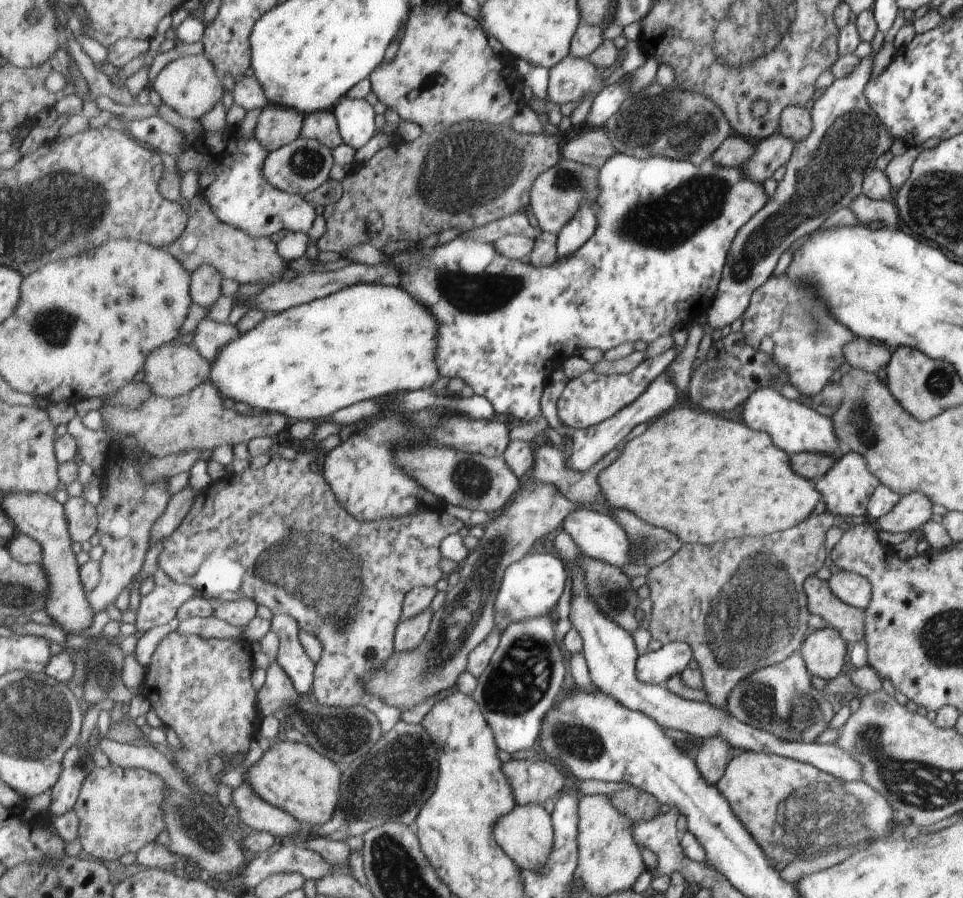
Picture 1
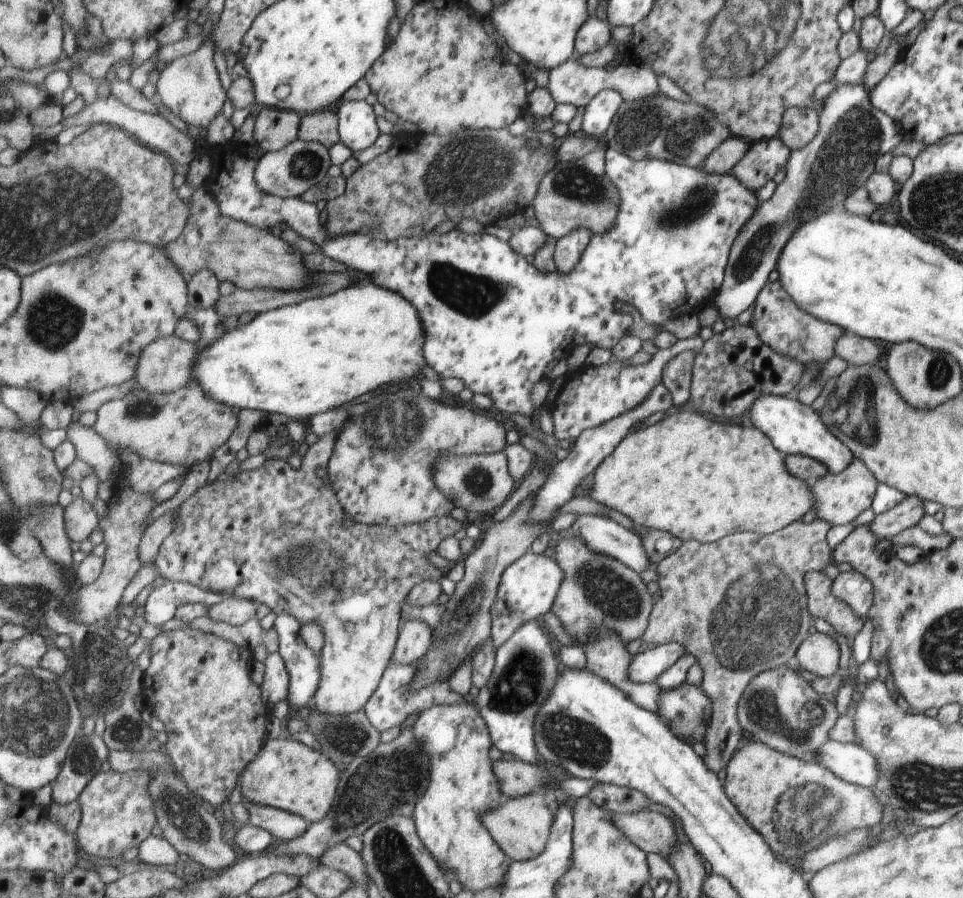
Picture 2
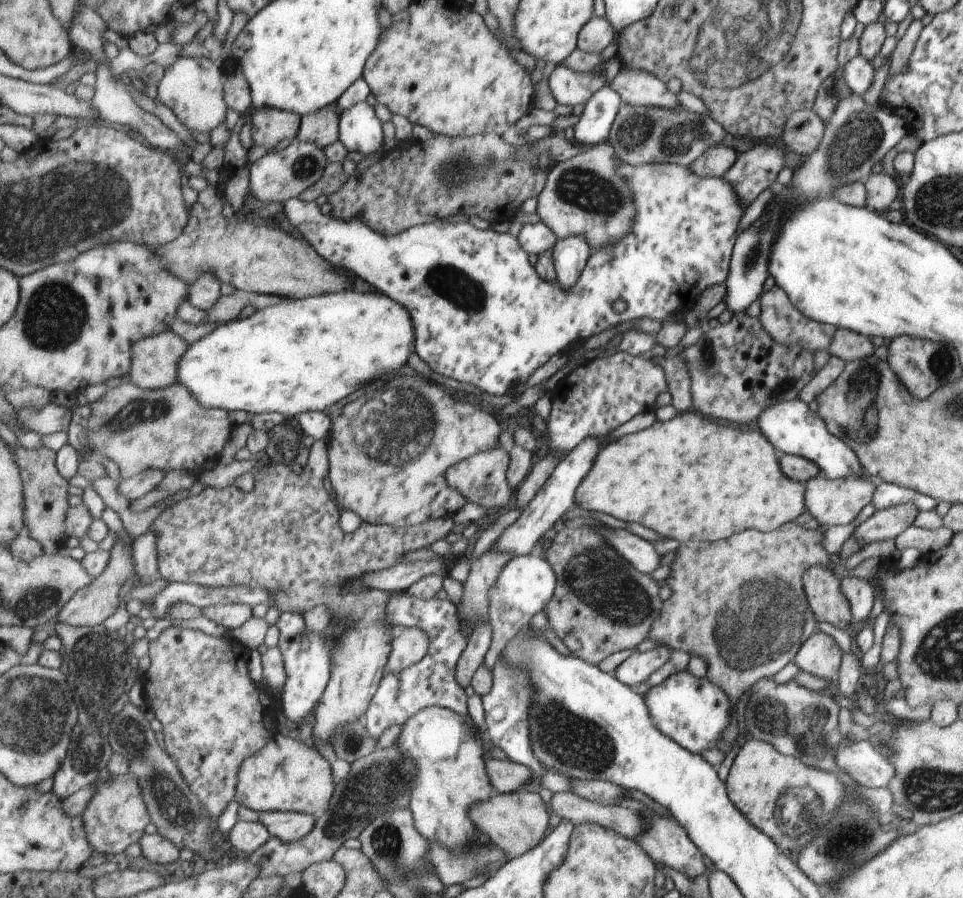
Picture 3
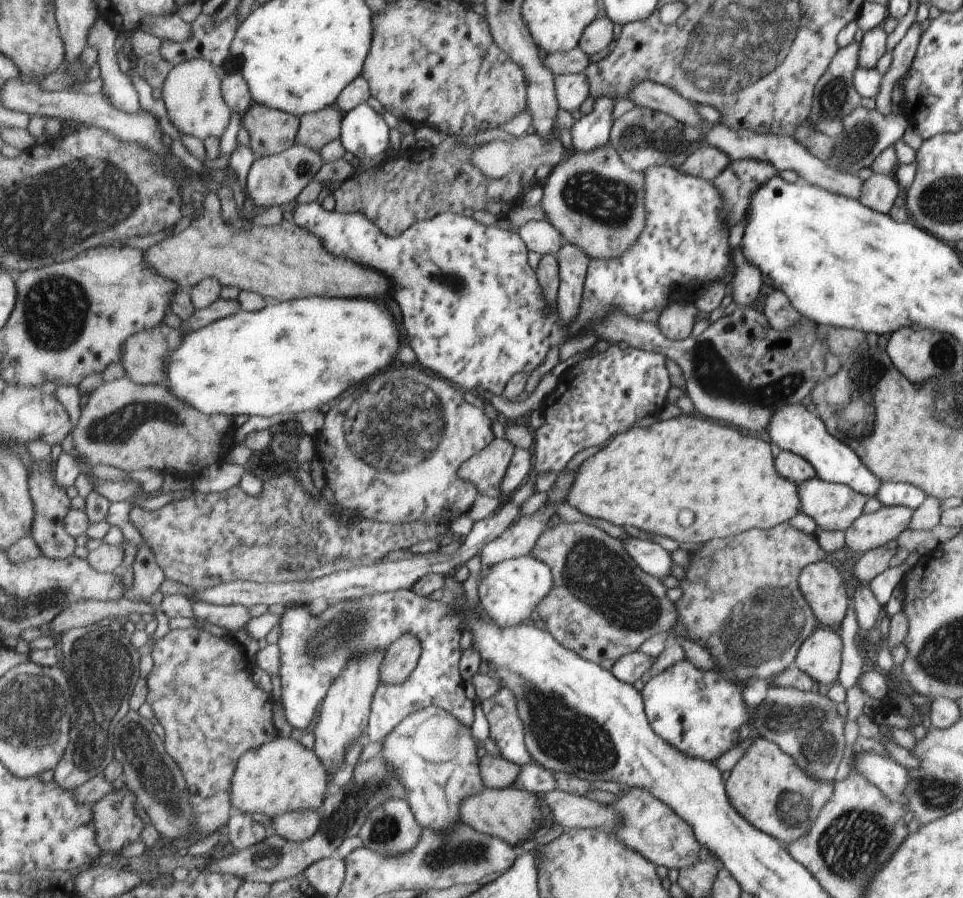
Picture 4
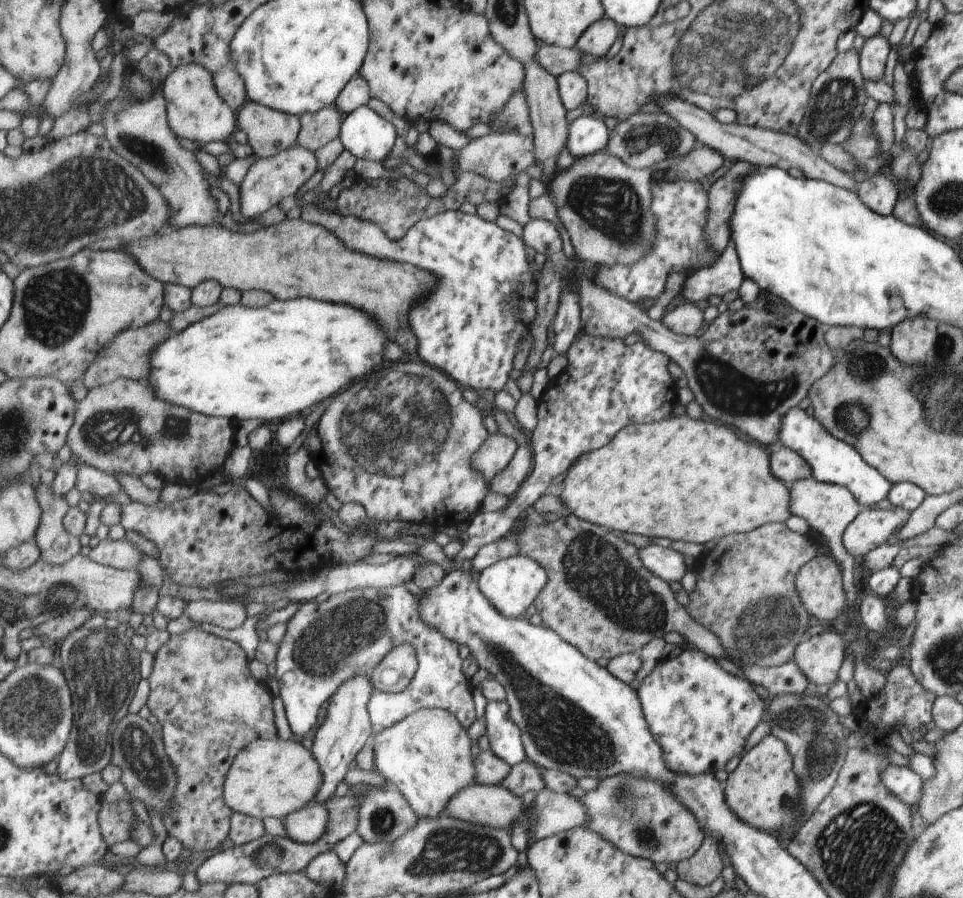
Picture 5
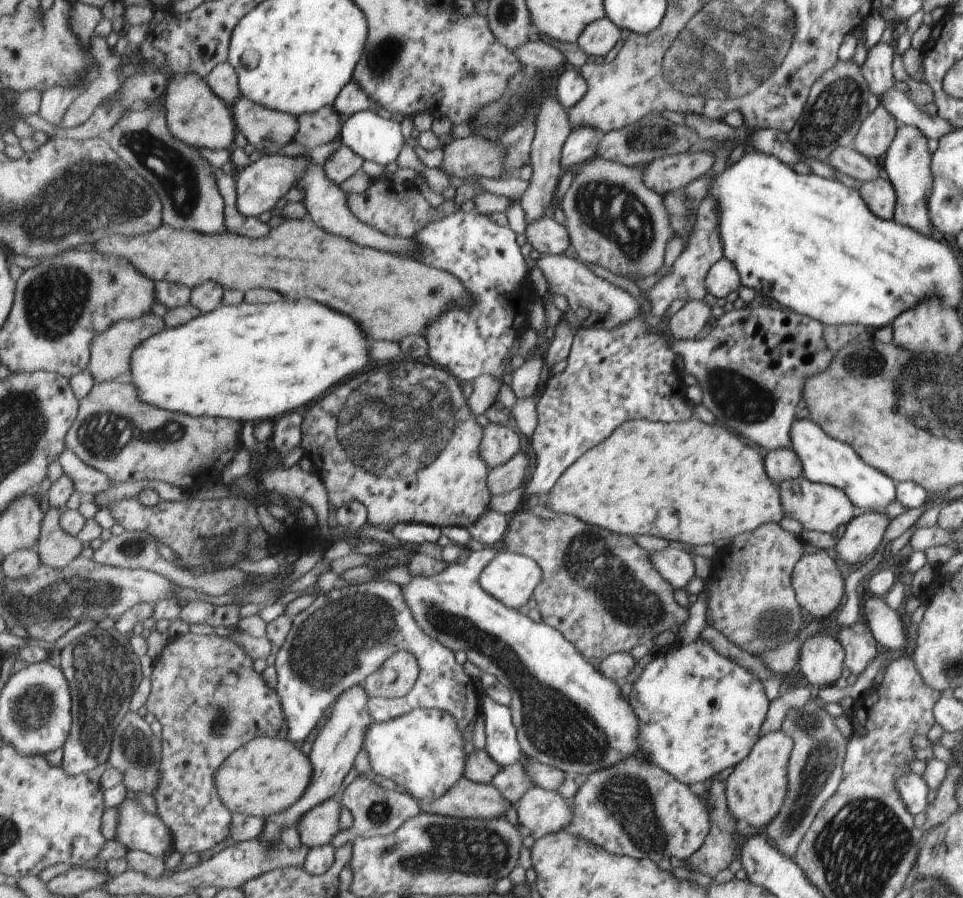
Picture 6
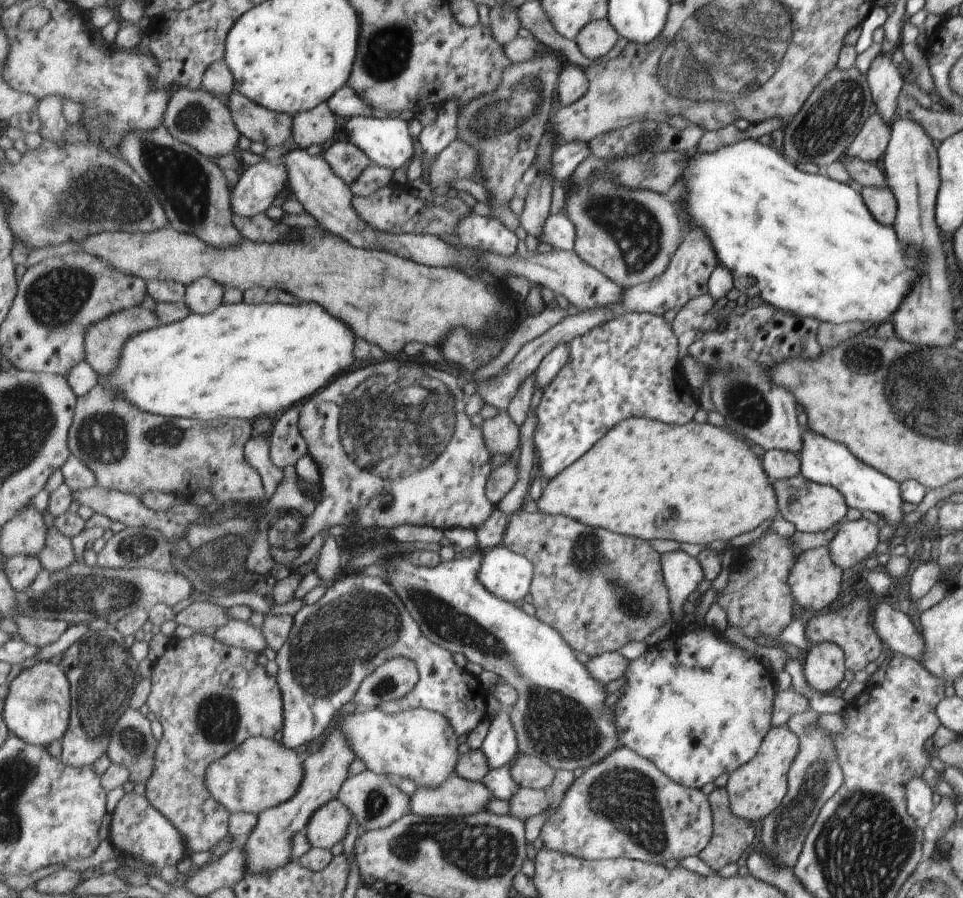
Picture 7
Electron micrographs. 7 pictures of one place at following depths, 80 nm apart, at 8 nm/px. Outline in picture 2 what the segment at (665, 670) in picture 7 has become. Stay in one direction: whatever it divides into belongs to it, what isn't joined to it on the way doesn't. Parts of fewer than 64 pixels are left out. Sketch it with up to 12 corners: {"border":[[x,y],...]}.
{"border":[[685,681],[662,691],[657,716],[674,735],[702,742],[710,698]]}

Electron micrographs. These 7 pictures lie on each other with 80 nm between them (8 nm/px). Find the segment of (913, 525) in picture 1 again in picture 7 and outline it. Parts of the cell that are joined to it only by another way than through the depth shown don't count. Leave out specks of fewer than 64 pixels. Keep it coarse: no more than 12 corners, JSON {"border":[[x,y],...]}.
{"border":[[843,521],[828,543],[831,560],[851,568],[875,550],[877,526]]}

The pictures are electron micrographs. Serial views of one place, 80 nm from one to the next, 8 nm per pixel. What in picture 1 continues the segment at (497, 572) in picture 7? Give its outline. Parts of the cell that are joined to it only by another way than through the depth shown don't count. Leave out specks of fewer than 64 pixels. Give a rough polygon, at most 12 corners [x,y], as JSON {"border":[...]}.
{"border":[[546,550],[506,570],[496,601],[502,632],[553,613],[567,575]]}

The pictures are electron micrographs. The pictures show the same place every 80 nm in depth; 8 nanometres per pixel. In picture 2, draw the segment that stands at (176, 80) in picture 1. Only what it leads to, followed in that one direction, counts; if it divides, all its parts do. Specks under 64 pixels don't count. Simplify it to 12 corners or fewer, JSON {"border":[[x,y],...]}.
{"border":[[209,33],[160,72],[160,100],[187,125],[209,126],[228,92]]}

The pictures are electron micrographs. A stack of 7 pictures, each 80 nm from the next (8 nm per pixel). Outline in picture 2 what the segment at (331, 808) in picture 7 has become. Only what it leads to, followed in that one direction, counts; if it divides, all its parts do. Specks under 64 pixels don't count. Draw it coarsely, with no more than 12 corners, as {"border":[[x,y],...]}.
{"border":[[241,802],[249,823],[277,841],[297,839],[311,825],[283,809]]}

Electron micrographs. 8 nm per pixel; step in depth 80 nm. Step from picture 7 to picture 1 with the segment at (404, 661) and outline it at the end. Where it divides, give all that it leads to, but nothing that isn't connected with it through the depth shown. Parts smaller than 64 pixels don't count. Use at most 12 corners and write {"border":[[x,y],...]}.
{"border":[[434,614],[399,623],[396,650],[417,648],[430,631]]}

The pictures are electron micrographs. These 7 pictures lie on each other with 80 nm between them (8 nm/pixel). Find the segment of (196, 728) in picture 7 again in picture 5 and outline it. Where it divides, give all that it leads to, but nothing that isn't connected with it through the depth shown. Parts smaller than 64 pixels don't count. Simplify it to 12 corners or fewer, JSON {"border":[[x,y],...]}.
{"border":[[234,640],[154,655],[147,706],[178,774],[163,815],[193,852],[230,836],[237,755],[277,737]]}

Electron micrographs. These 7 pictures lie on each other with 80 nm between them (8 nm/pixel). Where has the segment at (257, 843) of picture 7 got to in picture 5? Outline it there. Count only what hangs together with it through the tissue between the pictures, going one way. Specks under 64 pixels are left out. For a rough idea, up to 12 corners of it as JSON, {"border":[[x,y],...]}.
{"border":[[369,675],[331,695],[313,735],[325,805],[373,739]]}

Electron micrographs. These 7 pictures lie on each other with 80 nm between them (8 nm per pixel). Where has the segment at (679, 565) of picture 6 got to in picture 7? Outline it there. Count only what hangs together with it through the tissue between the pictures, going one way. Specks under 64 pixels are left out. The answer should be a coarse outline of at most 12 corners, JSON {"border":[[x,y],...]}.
{"border":[[679,549],[660,556],[671,612],[696,592],[703,574],[697,559]]}

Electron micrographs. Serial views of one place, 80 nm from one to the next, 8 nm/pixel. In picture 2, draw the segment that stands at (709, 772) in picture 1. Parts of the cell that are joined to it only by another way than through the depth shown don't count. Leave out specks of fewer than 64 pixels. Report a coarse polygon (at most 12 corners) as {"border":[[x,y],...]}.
{"border":[[816,517],[682,542],[656,564],[647,636],[696,658],[715,776],[743,690],[815,632]]}

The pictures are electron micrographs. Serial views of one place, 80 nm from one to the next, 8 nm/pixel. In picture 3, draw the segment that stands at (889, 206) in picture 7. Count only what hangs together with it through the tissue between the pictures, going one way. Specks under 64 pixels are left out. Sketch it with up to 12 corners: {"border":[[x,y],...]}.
{"border":[[871,173],[863,183],[866,206],[883,210],[900,195],[898,180]]}

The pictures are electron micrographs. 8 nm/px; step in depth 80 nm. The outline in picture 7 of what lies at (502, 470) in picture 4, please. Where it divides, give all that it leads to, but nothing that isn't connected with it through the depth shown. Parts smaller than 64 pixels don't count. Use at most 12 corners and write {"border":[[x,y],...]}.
{"border":[[512,409],[484,421],[489,452],[514,454],[521,441]]}

